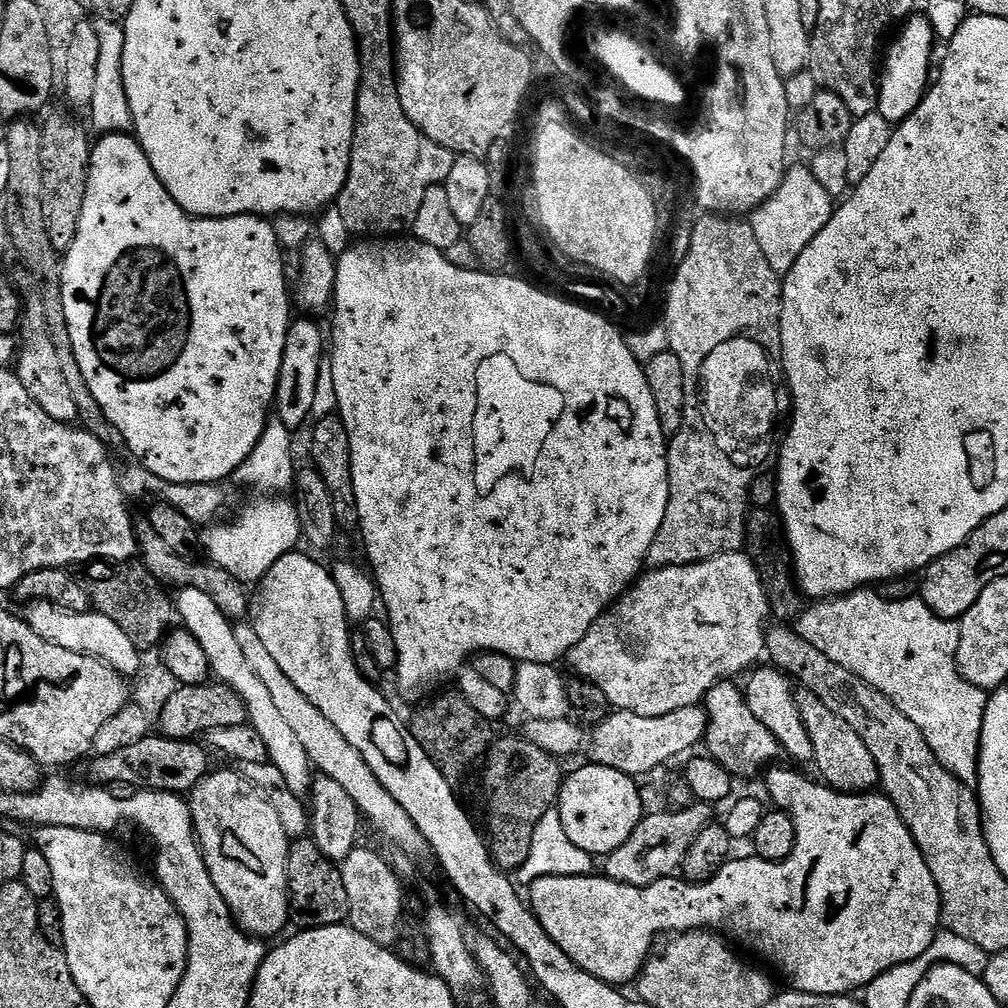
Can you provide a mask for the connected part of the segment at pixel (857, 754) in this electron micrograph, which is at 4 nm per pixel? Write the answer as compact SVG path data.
M801 687L795 693L796 705L800 711L800 717L804 723L804 729L808 731L808 737L812 743L812 760L820 771L819 779L827 784L829 788L836 788L840 792L871 792L880 784L880 771L874 762L874 754L866 750L866 742L854 734L854 730L843 718L838 718L822 698L818 698L809 688Z

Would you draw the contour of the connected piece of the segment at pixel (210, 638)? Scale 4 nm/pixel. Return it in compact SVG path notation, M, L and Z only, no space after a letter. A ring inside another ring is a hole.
M181 587L177 592L180 593L175 593L174 596L175 615L184 623L181 625L194 634L194 638L198 638L202 650L206 653L211 675L219 683L230 686L238 694L238 698L246 702L248 723L254 730L258 730L258 738L262 738L266 746L268 763L282 770L282 778L286 778L286 786L290 786L294 794L302 798L307 797L311 793L314 779L312 760L306 754L306 746L302 746L300 739L294 735L293 728L286 723L284 715L277 709L266 682L262 682L262 678L254 674L246 654L242 654L242 646L238 646L233 621L225 616L222 610L218 610L218 606L214 606L214 601L206 598L202 590Z

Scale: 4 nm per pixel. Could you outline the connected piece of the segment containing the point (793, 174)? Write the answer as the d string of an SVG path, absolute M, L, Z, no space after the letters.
M789 167L776 193L750 216L754 238L758 238L758 246L762 246L766 262L770 262L770 270L787 274L794 262L798 262L798 254L802 254L802 250L806 250L806 246L814 242L822 226L830 222L833 211L834 198L826 194L826 190L822 190L818 178L814 178L811 167Z

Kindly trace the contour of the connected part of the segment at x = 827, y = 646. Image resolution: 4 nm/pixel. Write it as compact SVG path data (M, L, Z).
M857 590L846 596L825 599L813 606L805 607L795 621L794 627L799 636L806 638L810 646L815 646L830 658L830 662L838 662L838 666L846 666L850 674L858 674L871 688L878 690L918 730L922 730L922 738L926 738L926 746L934 750L934 758L954 774L966 786L976 784L976 775L980 765L980 735L982 722L986 714L989 693L985 689L974 686L962 678L956 665L956 651L960 626L955 620L944 620L936 616L925 606L923 600L887 600L879 596L876 590Z

